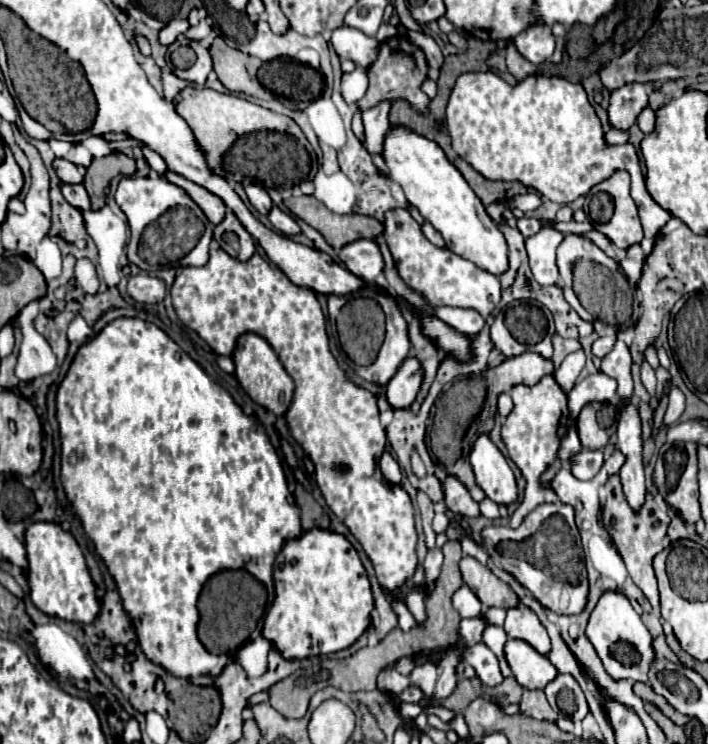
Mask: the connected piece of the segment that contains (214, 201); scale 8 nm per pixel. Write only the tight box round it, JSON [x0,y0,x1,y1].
[165,171,225,225]

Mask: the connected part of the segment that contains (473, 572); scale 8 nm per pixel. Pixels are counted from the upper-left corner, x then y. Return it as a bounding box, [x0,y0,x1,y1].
[459,557,519,609]

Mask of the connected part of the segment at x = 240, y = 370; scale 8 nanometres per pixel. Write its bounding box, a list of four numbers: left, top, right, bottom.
[233,333,293,415]

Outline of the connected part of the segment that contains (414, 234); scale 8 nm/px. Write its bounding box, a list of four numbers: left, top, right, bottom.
[385,209,501,317]

